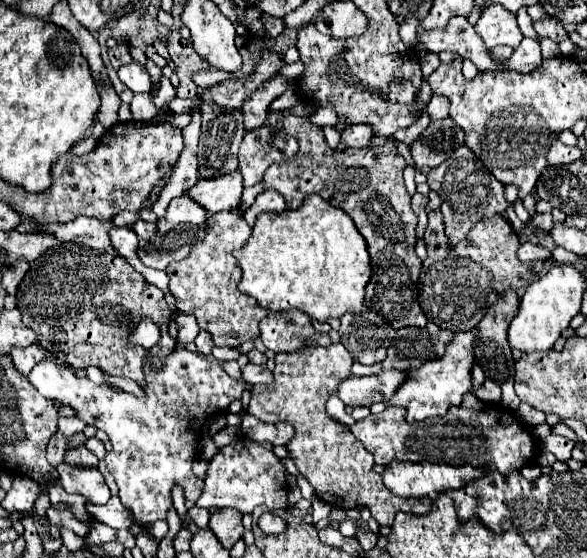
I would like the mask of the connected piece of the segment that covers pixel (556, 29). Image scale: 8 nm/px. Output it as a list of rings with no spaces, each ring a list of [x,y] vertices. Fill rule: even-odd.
[[[547,19],[547,21],[535,21],[535,31],[539,33],[539,37],[549,37],[557,43],[561,43],[563,39],[567,39],[567,31],[563,27],[563,23]]]

